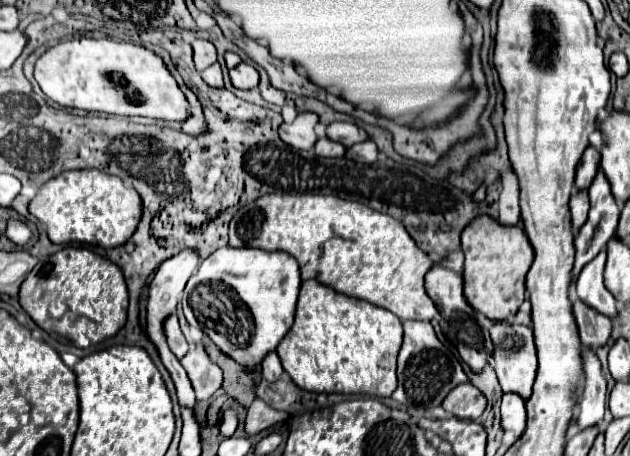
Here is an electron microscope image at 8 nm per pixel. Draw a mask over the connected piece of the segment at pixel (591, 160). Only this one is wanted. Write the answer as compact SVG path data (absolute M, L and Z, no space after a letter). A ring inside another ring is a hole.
M588 147L576 167L576 187L578 189L588 189L592 179L596 177L600 169L600 153L596 151L596 147Z

